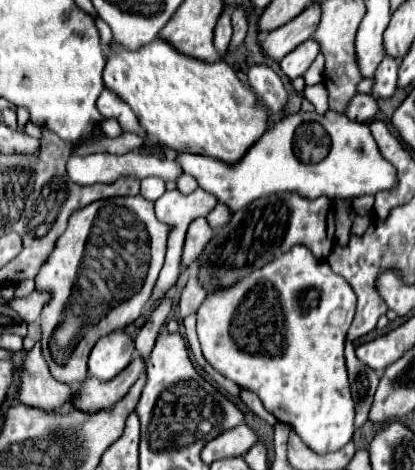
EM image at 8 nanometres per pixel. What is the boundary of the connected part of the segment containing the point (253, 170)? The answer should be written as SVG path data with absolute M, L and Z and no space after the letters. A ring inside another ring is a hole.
M328 110L324 116L316 112L296 112L272 124L264 136L260 136L258 144L248 148L248 152L236 164L220 164L220 160L212 160L210 156L192 156L180 154L178 162L182 170L194 176L206 192L214 194L218 202L224 202L232 208L232 212L242 206L258 200L260 196L278 194L278 192L296 192L302 198L314 200L318 196L328 196L330 200L346 200L358 198L362 194L376 194L378 190L390 190L396 186L396 170L390 162L380 156L380 150L370 134L368 124L360 124L348 120L348 116ZM308 120L320 122L330 134L332 146L328 156L318 164L304 164L292 152L292 136L294 130Z

